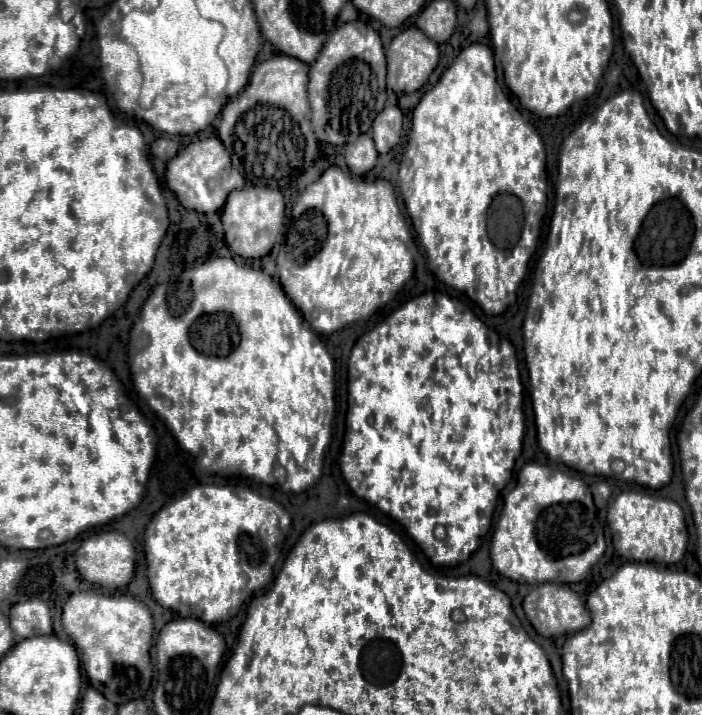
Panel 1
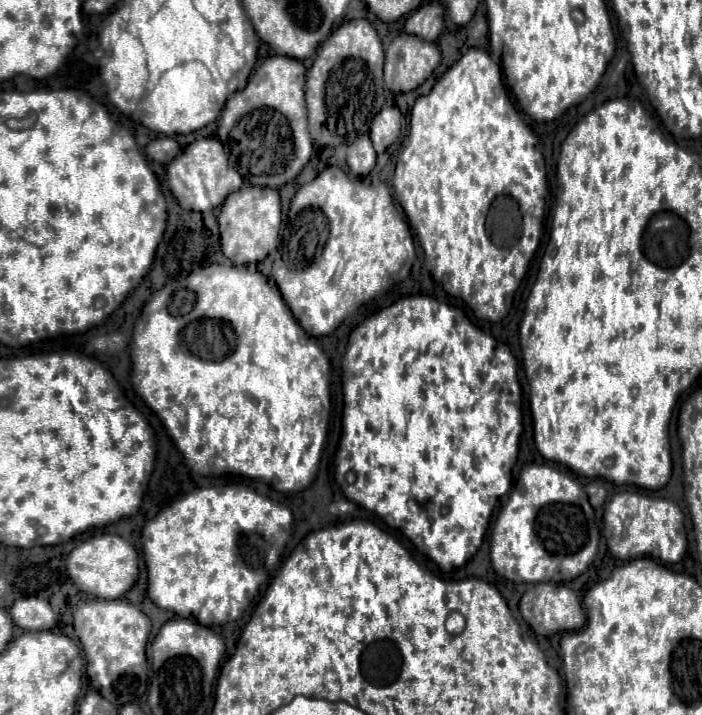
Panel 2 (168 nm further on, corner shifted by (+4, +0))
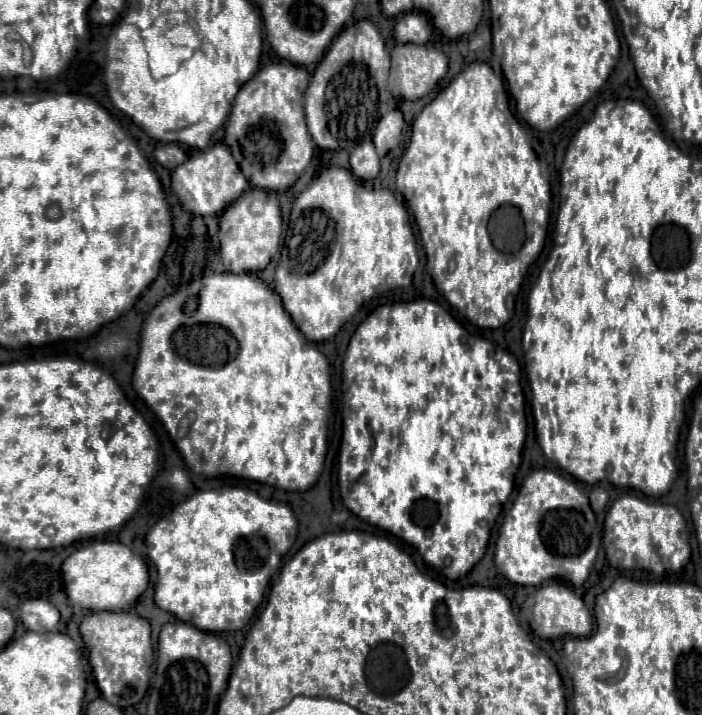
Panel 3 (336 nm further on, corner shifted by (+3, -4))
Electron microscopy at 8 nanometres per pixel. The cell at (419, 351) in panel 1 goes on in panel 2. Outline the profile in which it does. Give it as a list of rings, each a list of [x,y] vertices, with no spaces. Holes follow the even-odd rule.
[[[415,295],[401,298],[395,304],[374,313],[351,332],[347,352],[341,364],[345,408],[343,434],[335,454],[335,480],[351,502],[375,512],[391,528],[401,530],[417,546],[417,550],[435,560],[443,572],[461,568],[479,550],[493,508],[498,506],[501,496],[512,488],[512,468],[517,462],[519,436],[523,430],[519,396],[521,388],[517,379],[516,359],[506,344],[498,342],[492,335],[473,326],[467,320],[469,318],[459,308],[439,302],[431,296]]]

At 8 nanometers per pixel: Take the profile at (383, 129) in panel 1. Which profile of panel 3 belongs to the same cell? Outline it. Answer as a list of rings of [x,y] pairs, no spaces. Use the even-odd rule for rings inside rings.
[[[392,110],[384,118],[380,118],[380,122],[376,124],[374,136],[372,136],[374,146],[376,146],[380,156],[384,156],[386,152],[398,148],[400,136],[402,136],[402,126],[404,126],[404,120],[402,120],[400,110]]]

